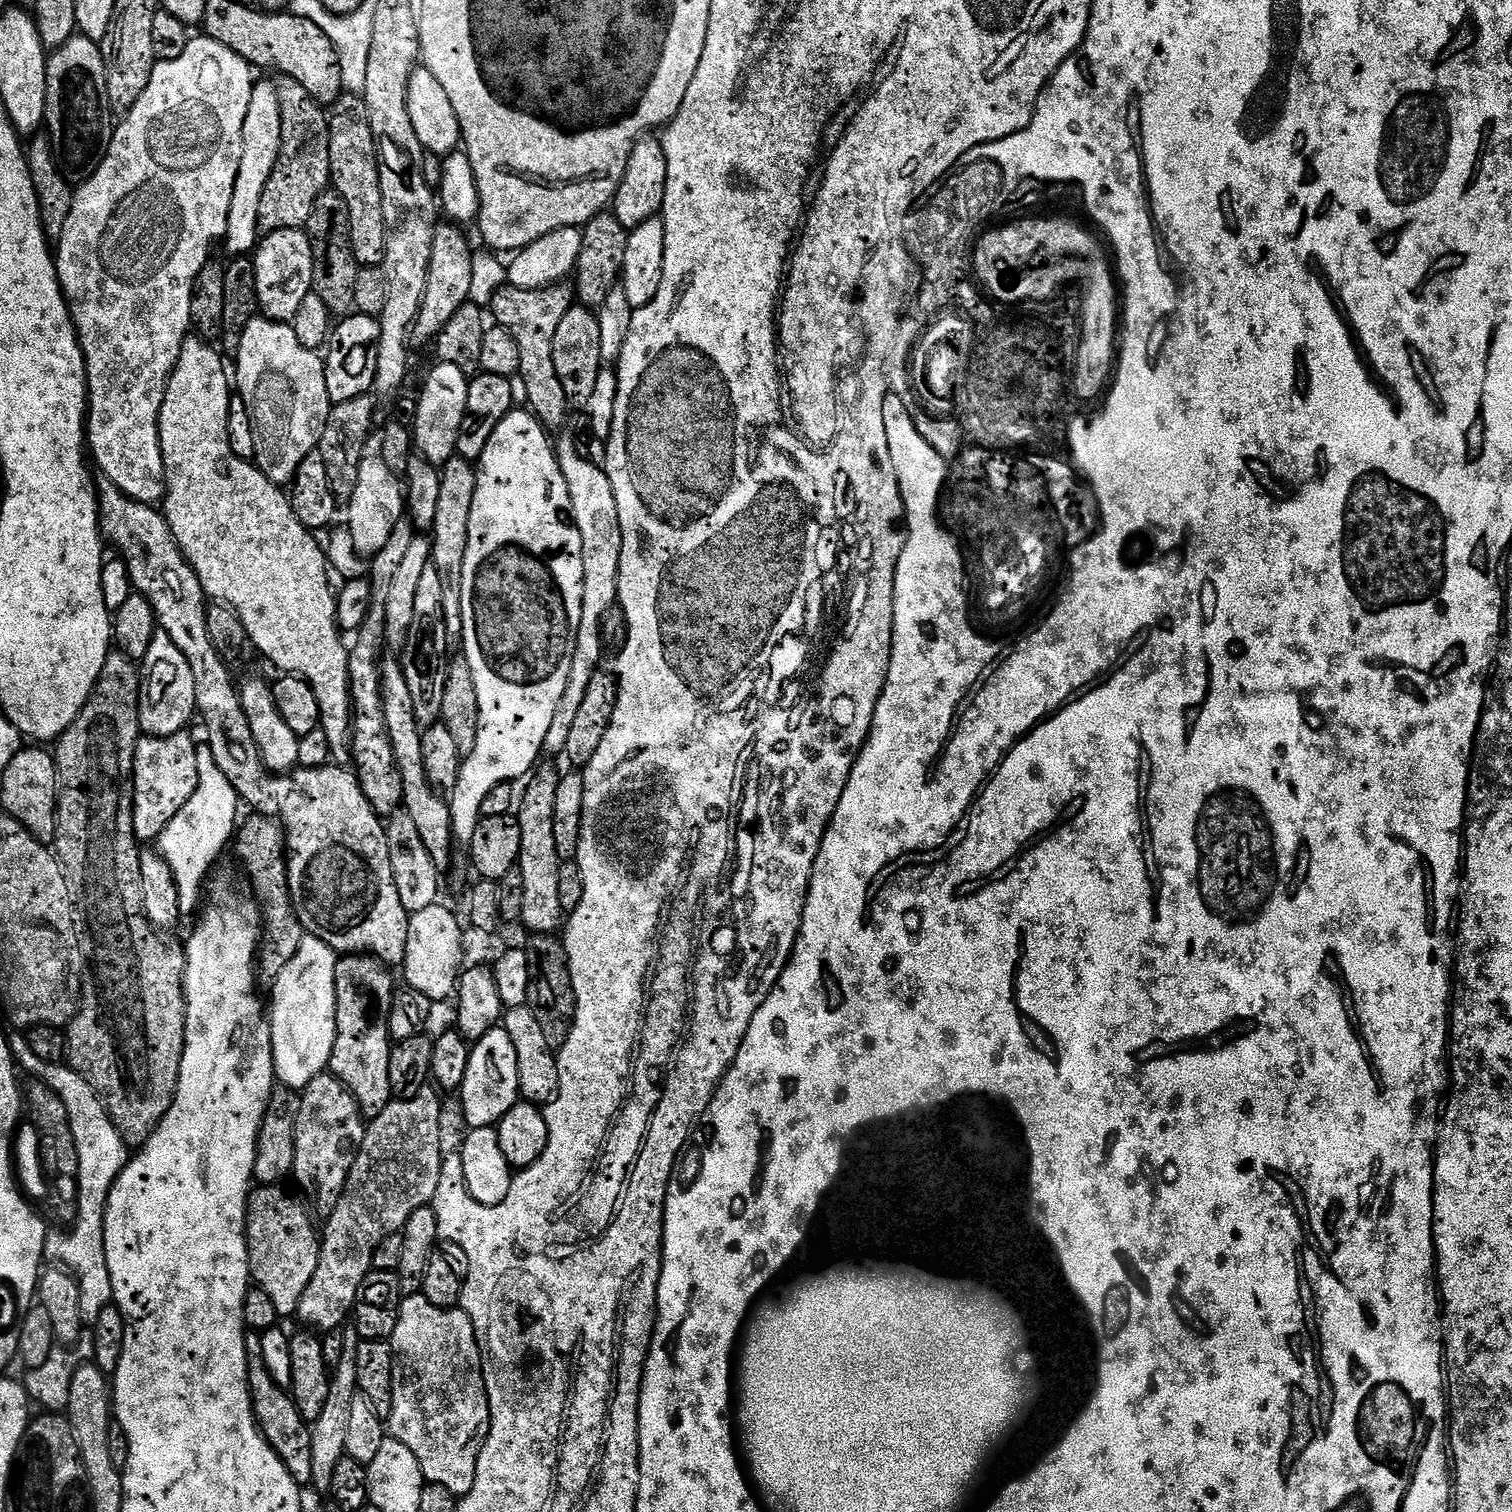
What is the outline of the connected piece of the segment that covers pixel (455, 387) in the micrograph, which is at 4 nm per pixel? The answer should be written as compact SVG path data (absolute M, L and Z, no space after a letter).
M437 363L436 369L424 380L424 389L418 392L417 420L414 425L414 448L421 452L431 464L443 466L451 456L456 455L458 430L462 426L462 418L466 414L466 398L468 397L469 373L458 370L458 366Z

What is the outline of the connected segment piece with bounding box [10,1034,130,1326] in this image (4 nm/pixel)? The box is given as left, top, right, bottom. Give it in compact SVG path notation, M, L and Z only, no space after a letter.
M16 1034L11 1037L13 1057L19 1067L24 1068L37 1081L43 1082L62 1098L62 1106L66 1106L66 1118L70 1118L70 1130L74 1134L74 1142L78 1150L78 1174L76 1175L76 1214L72 1229L61 1238L56 1245L51 1245L52 1252L59 1263L75 1276L80 1287L80 1313L85 1325L92 1325L102 1314L104 1308L113 1303L110 1270L106 1270L106 1250L104 1249L104 1207L108 1201L110 1190L118 1178L118 1174L130 1159L129 1145L124 1143L119 1130L108 1117L108 1111L100 1100L100 1095L76 1072L64 1062L49 1062L38 1058L34 1050L30 1050L27 1039Z

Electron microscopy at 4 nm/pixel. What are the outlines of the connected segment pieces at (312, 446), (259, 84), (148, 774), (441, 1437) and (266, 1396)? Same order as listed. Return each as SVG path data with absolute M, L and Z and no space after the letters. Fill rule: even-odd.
M252 318L243 325L240 332L240 349L234 353L234 384L250 414L256 451L254 463L277 486L291 485L292 479L298 474L298 466L302 466L310 453L319 449L322 430L326 430L326 422L330 418L333 402L326 390L325 361L316 356L319 355L313 349L298 342L298 334L294 334L291 323L288 322Z
M257 79L252 85L250 110L242 126L242 166L238 166L238 182L234 184L234 199L230 202L230 218L223 243L228 244L228 256L248 256L255 249L261 235L258 226L258 205L262 203L262 190L274 174L274 166L282 150L282 106L278 102L276 80Z
M185 730L169 736L141 735L134 754L134 778L132 779L132 813L134 814L134 834L137 841L151 840L156 842L170 820L178 810L189 801L190 796L198 789L197 741L192 741L191 731Z
M422 1294L405 1296L400 1301L398 1326L394 1326L394 1334L390 1343L394 1363L392 1365L392 1413L386 1422L387 1431L390 1433L391 1439L402 1442L402 1446L408 1447L413 1452L414 1458L418 1458L418 1466L422 1466L422 1474L427 1483L446 1486L446 1490L450 1490L456 1497L462 1498L466 1494L470 1494L470 1490L474 1486L474 1478L478 1470L478 1454L481 1446L484 1445L484 1439L488 1436L488 1425L492 1423L488 1395L484 1389L484 1372L480 1368L480 1347L476 1341L476 1331L472 1325L472 1320L459 1306L439 1308L431 1304Z
M258 1350L248 1353L248 1387L252 1389L252 1415L255 1416L266 1442L276 1451L286 1470L290 1470L290 1478L294 1478L296 1484L311 1485L314 1457L310 1450L312 1429L309 1421L304 1420L302 1414L298 1414L298 1406L292 1401L291 1395L285 1389L279 1388L274 1378L270 1378Z

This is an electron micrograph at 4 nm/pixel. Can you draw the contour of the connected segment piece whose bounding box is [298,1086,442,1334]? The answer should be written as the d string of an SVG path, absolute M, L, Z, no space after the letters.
M425 1086L421 1089L420 1093L416 1097L412 1097L409 1100L400 1100L400 1099L393 1099L392 1103L386 1106L386 1110L382 1110L382 1114L378 1114L378 1118L374 1118L371 1122L367 1125L366 1131L364 1133L364 1141L360 1144L360 1150L356 1153L356 1161L354 1162L354 1166L352 1169L348 1171L348 1181L346 1182L346 1186L344 1187L344 1194L340 1196L339 1202L335 1205L332 1211L327 1215L326 1220L328 1220L325 1228L322 1228L322 1235L321 1235L321 1244L320 1244L320 1252L318 1258L318 1270L314 1270L314 1278L310 1278L310 1286L306 1286L306 1294L302 1294L302 1298L300 1299L300 1311L298 1313L298 1320L301 1320L301 1325L307 1326L309 1329L315 1330L317 1333L325 1334L330 1331L334 1331L339 1329L341 1325L345 1323L349 1319L352 1306L356 1303L356 1295L358 1294L358 1286L362 1286L362 1282L364 1278L369 1275L371 1271L373 1271L373 1254L375 1250L377 1250L378 1245L382 1242L382 1239L388 1236L397 1235L404 1227L406 1226L407 1220L410 1218L411 1214L414 1210L418 1207L422 1207L424 1205L431 1205L432 1199L434 1198L434 1194L438 1190L438 1178L440 1177L440 1162L442 1159L442 1151L440 1152L440 1100L441 1097L438 1095L437 1089L432 1086Z

